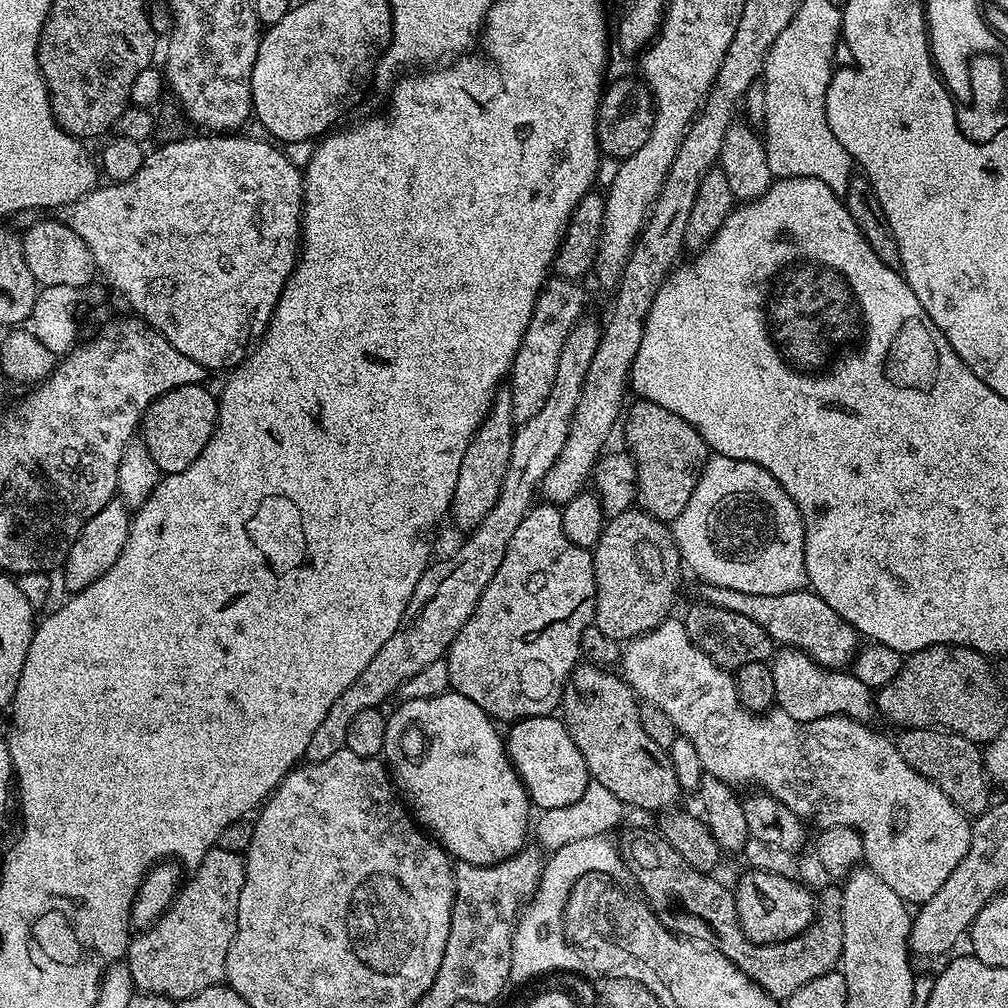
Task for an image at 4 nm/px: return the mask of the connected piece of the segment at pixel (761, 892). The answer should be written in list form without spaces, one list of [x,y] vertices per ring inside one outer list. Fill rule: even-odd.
[[[757,868],[744,870],[737,878],[734,895],[738,922],[748,940],[753,940],[755,944],[781,944],[784,940],[794,938],[811,924],[813,916],[816,915],[818,900],[798,881],[799,879],[791,876],[779,876]]]

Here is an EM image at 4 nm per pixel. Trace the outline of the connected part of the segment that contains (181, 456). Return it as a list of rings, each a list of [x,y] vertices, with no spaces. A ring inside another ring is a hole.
[[[204,384],[178,386],[162,394],[144,412],[142,439],[150,450],[150,458],[154,458],[161,473],[186,470],[186,466],[190,466],[190,462],[202,454],[206,442],[210,442],[212,431],[216,429],[218,400],[206,389]]]

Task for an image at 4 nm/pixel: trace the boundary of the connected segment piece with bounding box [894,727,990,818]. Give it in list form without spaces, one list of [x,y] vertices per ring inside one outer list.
[[[905,727],[900,734],[901,736],[895,737],[894,740],[898,754],[902,754],[903,760],[909,766],[914,766],[914,770],[918,770],[922,778],[934,782],[934,786],[938,786],[938,790],[942,790],[942,794],[946,794],[946,798],[950,798],[950,802],[954,802],[954,806],[958,806],[965,816],[969,818],[981,816],[990,807],[990,799],[988,800],[990,781],[988,773],[984,771],[983,751],[976,742],[968,741],[956,732],[944,731],[942,728]]]

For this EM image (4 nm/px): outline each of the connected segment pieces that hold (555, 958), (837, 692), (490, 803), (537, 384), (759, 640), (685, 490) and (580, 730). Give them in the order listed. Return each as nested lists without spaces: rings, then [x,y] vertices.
[[[607,835],[579,839],[567,843],[561,849],[553,851],[544,861],[540,875],[540,886],[535,894],[523,905],[512,929],[512,953],[510,954],[509,981],[513,985],[524,984],[535,976],[544,976],[547,972],[576,972],[580,966],[581,953],[570,943],[564,927],[566,902],[573,895],[578,882],[585,878],[606,876],[616,878],[625,871],[622,852]]]
[[[794,648],[777,651],[770,665],[776,691],[775,703],[778,705],[779,711],[790,714],[790,718],[797,720],[801,726],[808,724],[811,720],[821,720],[827,716],[848,716],[851,720],[871,721],[870,718],[872,714],[874,715],[873,689],[868,688],[866,682],[858,682],[858,678],[853,676],[851,671],[823,668],[810,659],[806,653],[797,652]]]
[[[445,690],[438,696],[427,696],[418,700],[405,699],[403,703],[393,710],[392,716],[390,712],[390,715],[387,717],[386,742],[384,743],[382,756],[386,761],[386,767],[394,781],[395,787],[398,789],[399,795],[410,805],[411,815],[414,817],[417,825],[431,833],[438,841],[440,847],[449,856],[466,864],[497,864],[503,860],[508,860],[511,856],[515,856],[521,848],[525,847],[527,840],[524,839],[530,836],[530,820],[528,824],[530,801],[528,791],[525,790],[524,784],[516,772],[516,768],[512,765],[512,759],[508,757],[505,737],[502,735],[502,732],[496,729],[499,727],[494,723],[492,717],[487,716],[477,704],[470,702],[470,698],[466,698],[462,694],[451,690]]]
[[[553,275],[545,280],[538,298],[534,302],[534,314],[530,314],[530,326],[526,326],[526,334],[516,351],[510,373],[510,391],[512,393],[512,413],[517,422],[534,418],[538,410],[542,410],[542,402],[550,394],[550,386],[554,386],[554,374],[558,371],[558,354],[562,354],[562,342],[566,342],[566,334],[585,315],[584,292],[581,285],[574,280]]]
[[[703,602],[696,605],[682,616],[686,634],[719,668],[735,670],[746,663],[771,661],[774,656],[774,642],[758,626],[758,622],[750,622],[746,614],[734,614],[734,610],[722,610],[722,606],[714,606]]]
[[[640,398],[635,401],[637,404],[632,409],[629,407],[626,412],[624,424],[624,440],[627,451],[630,453],[632,461],[636,463],[636,473],[638,482],[636,483],[636,499],[639,507],[650,513],[654,518],[665,522],[671,522],[686,510],[686,502],[690,502],[690,494],[694,494],[694,486],[698,486],[700,471],[704,468],[710,455],[708,443],[678,414],[670,414],[670,410],[665,410],[663,406],[658,406],[654,402]]]
[[[591,662],[577,663],[564,685],[562,719],[574,746],[578,746],[578,750],[582,750],[582,758],[586,758],[589,777],[606,786],[629,809],[641,808],[644,812],[660,814],[671,809],[676,799],[681,799],[678,778],[674,778],[674,766],[667,751],[647,736],[646,729],[642,727],[638,697],[617,673],[615,676],[607,667]]]

